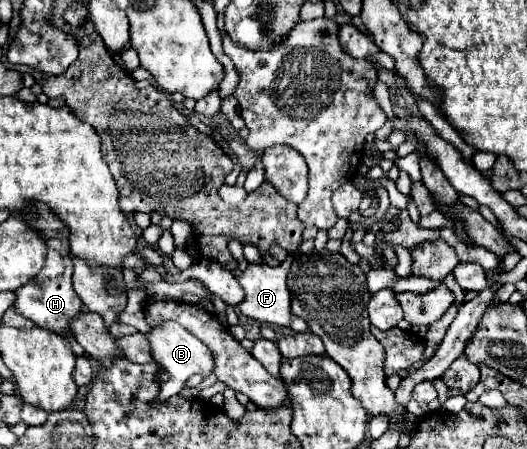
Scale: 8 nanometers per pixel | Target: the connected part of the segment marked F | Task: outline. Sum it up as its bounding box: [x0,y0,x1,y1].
[239,258,295,326]

